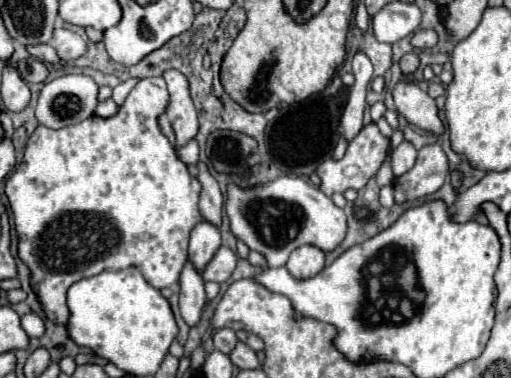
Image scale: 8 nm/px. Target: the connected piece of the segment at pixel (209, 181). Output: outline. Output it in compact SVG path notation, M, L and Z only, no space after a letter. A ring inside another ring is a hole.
M199 163L199 181L203 185L201 199L199 199L199 211L205 221L213 223L215 227L221 227L223 221L223 193L219 189L219 183L215 177L207 171L203 163Z

